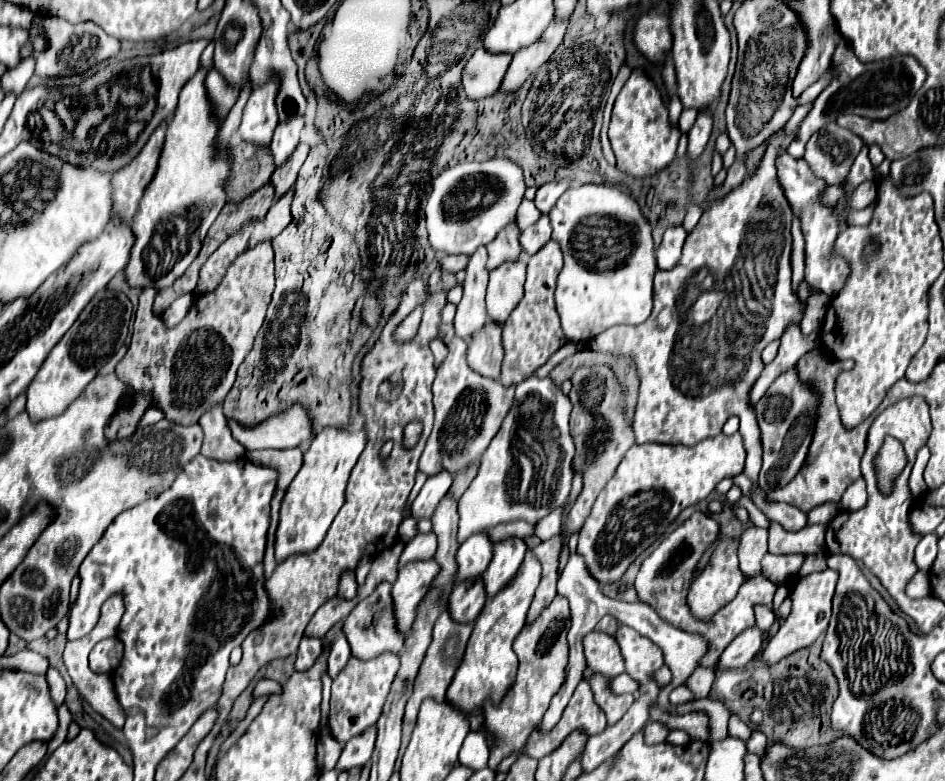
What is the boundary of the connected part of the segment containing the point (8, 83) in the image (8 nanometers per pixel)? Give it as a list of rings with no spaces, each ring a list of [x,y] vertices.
[[[27,58],[23,64],[11,68],[9,72],[5,72],[1,76],[1,86],[3,86],[5,94],[13,92],[13,94],[19,96],[25,90],[25,86],[27,86],[27,82],[29,82],[31,76],[33,76],[33,60]]]

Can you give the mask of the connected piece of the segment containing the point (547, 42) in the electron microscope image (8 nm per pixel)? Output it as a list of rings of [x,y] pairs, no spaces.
[[[553,20],[547,30],[543,32],[543,36],[539,40],[535,40],[531,46],[519,50],[513,54],[513,60],[511,60],[511,66],[503,78],[503,84],[499,88],[499,92],[505,92],[505,94],[511,94],[515,90],[519,90],[519,86],[539,68],[543,66],[549,56],[555,52],[555,48],[561,44],[563,36],[565,36],[565,30],[567,30],[567,20],[563,22],[557,22]]]

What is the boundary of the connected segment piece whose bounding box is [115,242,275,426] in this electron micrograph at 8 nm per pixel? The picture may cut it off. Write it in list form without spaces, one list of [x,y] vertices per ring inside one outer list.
[[[267,242],[241,252],[229,266],[223,282],[213,292],[197,296],[183,322],[171,330],[151,312],[157,290],[143,288],[131,346],[117,364],[115,374],[135,392],[151,392],[151,400],[155,400],[155,406],[163,410],[167,420],[183,426],[197,424],[203,412],[221,404],[231,390],[235,372],[253,348],[255,334],[265,320],[273,290],[273,248]]]

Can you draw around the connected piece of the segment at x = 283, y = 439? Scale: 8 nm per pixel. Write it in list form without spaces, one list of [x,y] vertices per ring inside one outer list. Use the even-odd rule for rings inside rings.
[[[293,406],[289,412],[271,416],[269,420],[261,422],[255,428],[243,428],[233,420],[229,420],[229,426],[235,440],[239,440],[247,450],[263,450],[263,448],[285,450],[305,446],[309,438],[313,438],[311,418],[307,410],[301,406]]]

